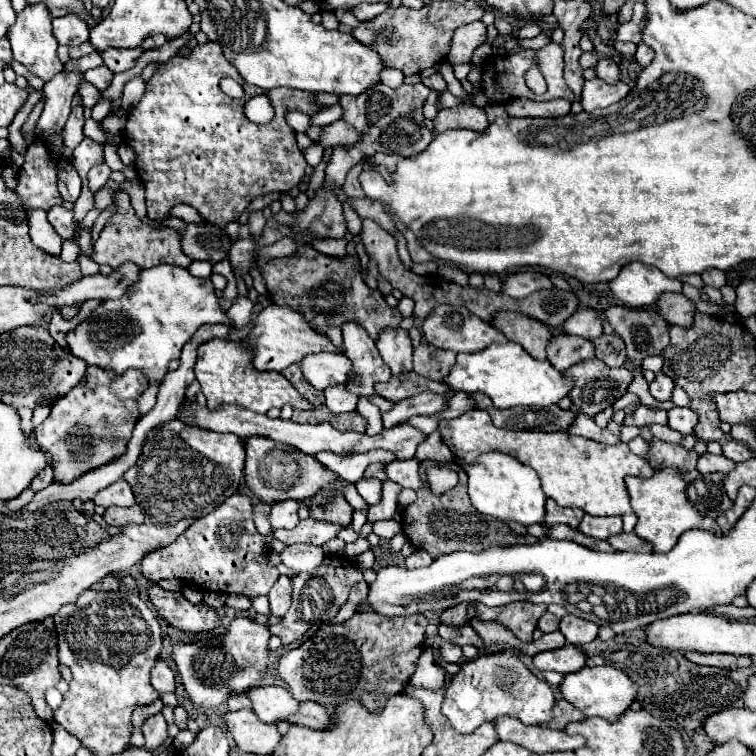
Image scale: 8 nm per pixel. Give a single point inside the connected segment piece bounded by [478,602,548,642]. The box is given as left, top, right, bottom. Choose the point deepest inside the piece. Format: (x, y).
(522, 617)

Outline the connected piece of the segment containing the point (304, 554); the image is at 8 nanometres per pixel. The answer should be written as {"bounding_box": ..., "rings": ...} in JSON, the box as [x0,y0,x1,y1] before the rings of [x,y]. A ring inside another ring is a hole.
{"bounding_box":[280,544,324,572],"rings":[[[312,544],[286,546],[286,550],[280,552],[280,556],[282,556],[282,562],[296,572],[312,572],[312,568],[320,566],[320,560],[324,560],[322,548]]]}

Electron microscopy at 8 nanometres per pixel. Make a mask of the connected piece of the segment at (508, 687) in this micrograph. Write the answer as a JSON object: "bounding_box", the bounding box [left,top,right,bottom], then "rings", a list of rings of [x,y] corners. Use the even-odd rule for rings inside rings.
{"bounding_box":[442,650,552,734],"rings":[[[504,650],[486,652],[460,664],[460,672],[450,676],[450,686],[444,692],[442,714],[456,732],[470,734],[480,724],[494,722],[498,716],[512,716],[524,724],[544,724],[552,720],[552,706],[552,688],[536,678],[514,652]]]}

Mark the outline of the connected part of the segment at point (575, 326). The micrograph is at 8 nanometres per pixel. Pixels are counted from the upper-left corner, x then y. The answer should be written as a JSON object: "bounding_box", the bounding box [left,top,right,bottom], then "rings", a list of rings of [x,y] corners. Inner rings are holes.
{"bounding_box":[564,308,602,340],"rings":[[[578,308],[566,322],[564,322],[564,334],[574,334],[586,340],[598,338],[602,334],[602,318],[594,308]]]}

